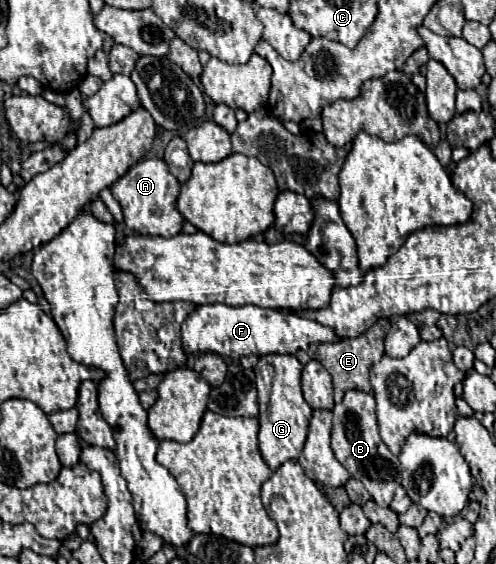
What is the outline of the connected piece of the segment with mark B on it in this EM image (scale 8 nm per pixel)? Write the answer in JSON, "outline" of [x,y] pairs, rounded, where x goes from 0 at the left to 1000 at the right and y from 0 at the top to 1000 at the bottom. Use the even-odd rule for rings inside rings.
{"outline":[[[698,693],[690,715],[673,722],[673,743],[669,743],[669,800],[677,814],[706,835],[706,842],[734,856],[750,885],[766,899],[782,899],[794,867],[806,860],[806,821],[802,810],[786,803],[786,796],[770,785],[762,771],[762,750],[758,750],[758,711],[750,697],[734,693]]]}

